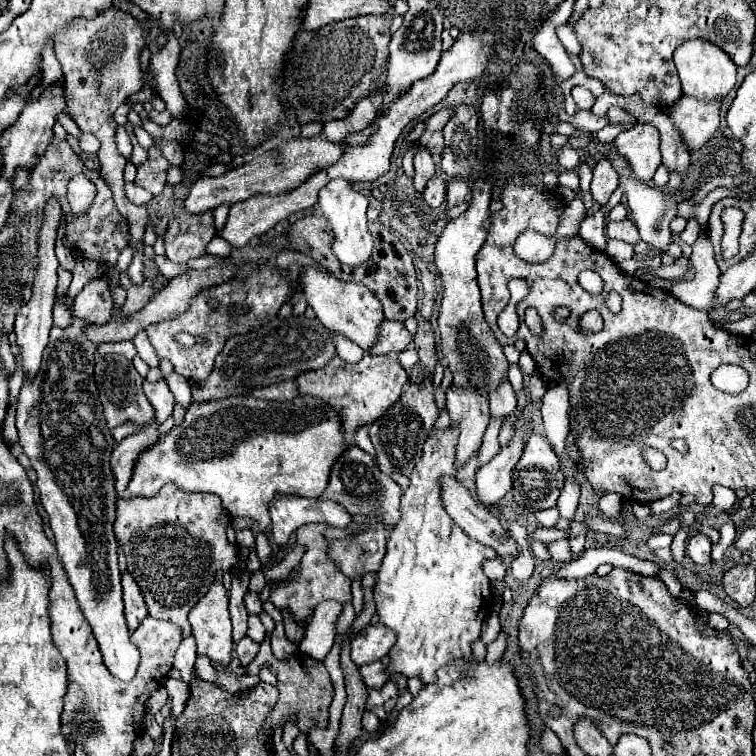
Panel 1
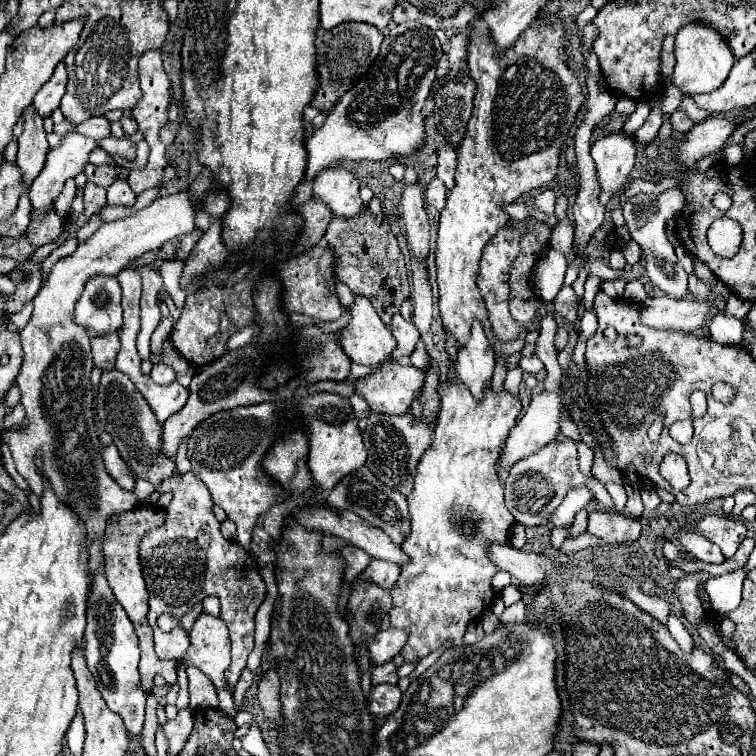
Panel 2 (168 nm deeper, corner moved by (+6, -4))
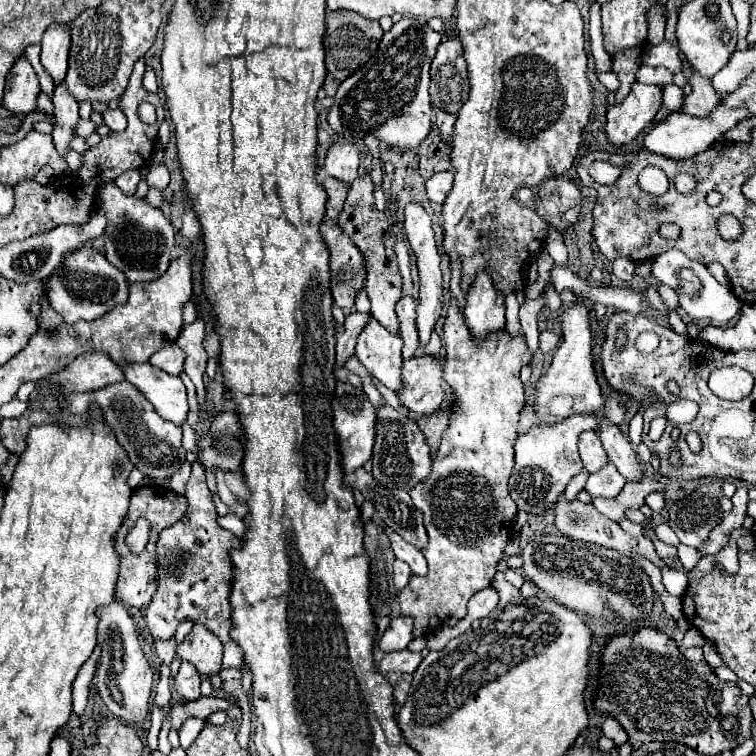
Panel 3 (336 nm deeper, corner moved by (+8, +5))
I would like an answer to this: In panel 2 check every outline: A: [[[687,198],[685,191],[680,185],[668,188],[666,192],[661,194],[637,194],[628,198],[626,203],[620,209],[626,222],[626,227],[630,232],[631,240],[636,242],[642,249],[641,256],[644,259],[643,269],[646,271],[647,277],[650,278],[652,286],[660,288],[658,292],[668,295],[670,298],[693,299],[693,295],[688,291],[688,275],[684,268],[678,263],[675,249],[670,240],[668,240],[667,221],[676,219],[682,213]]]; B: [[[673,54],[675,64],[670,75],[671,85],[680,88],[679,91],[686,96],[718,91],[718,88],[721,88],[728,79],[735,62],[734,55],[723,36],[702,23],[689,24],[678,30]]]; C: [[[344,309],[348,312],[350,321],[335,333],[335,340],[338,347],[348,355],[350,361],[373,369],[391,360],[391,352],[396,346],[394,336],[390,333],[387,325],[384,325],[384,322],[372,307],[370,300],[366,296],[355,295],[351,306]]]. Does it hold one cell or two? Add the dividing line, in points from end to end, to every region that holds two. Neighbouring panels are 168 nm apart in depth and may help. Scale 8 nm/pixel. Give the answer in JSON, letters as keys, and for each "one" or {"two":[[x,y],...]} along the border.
{"A":"one","B":"one","C":"one"}

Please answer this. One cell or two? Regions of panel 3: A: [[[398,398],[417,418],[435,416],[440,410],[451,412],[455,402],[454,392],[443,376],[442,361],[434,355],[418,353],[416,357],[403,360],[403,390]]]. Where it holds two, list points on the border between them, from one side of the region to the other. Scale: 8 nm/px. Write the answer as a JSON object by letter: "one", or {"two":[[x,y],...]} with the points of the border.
{"A":"one"}

